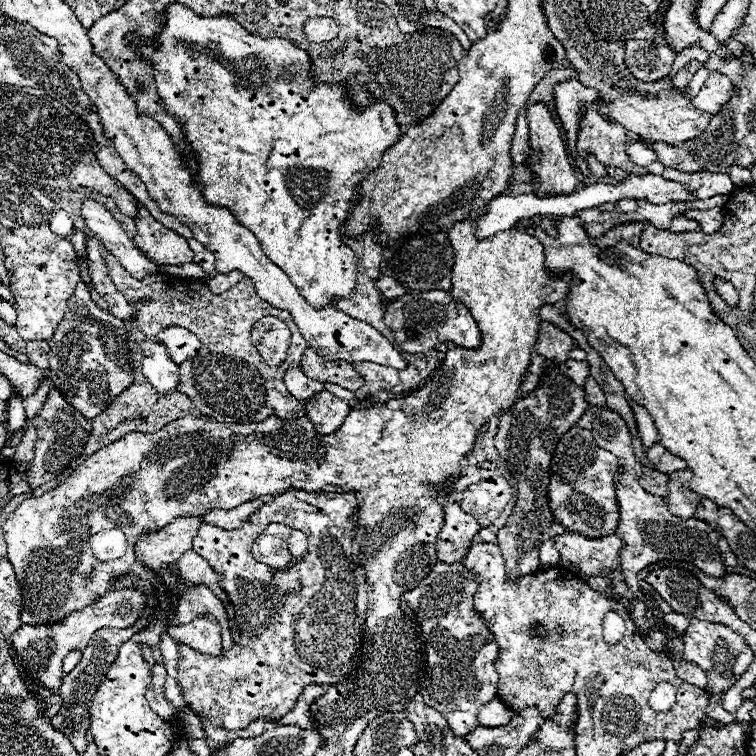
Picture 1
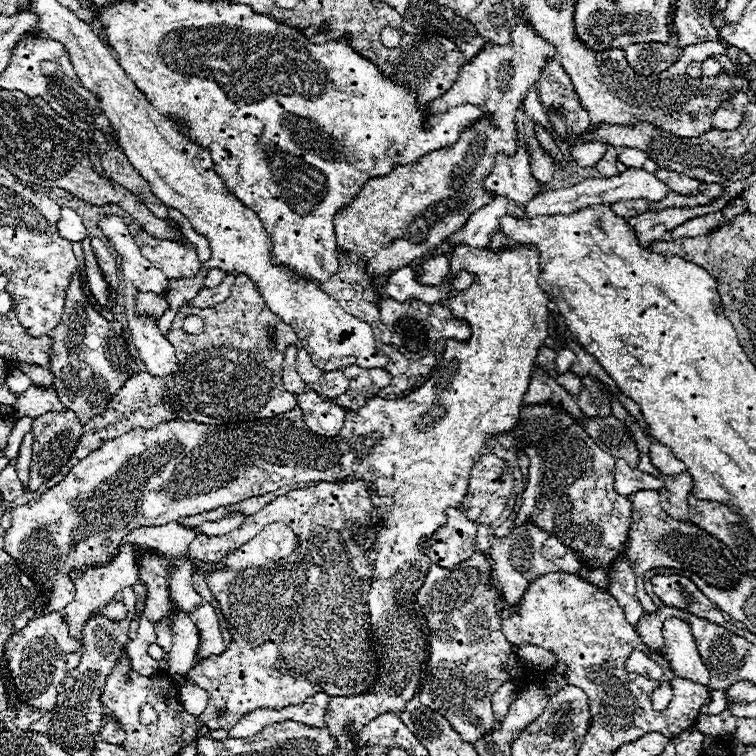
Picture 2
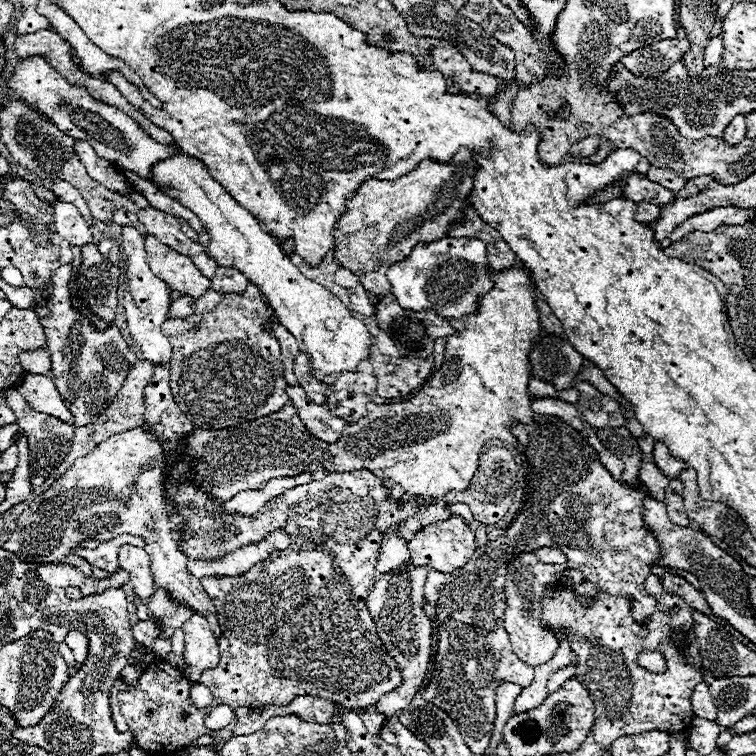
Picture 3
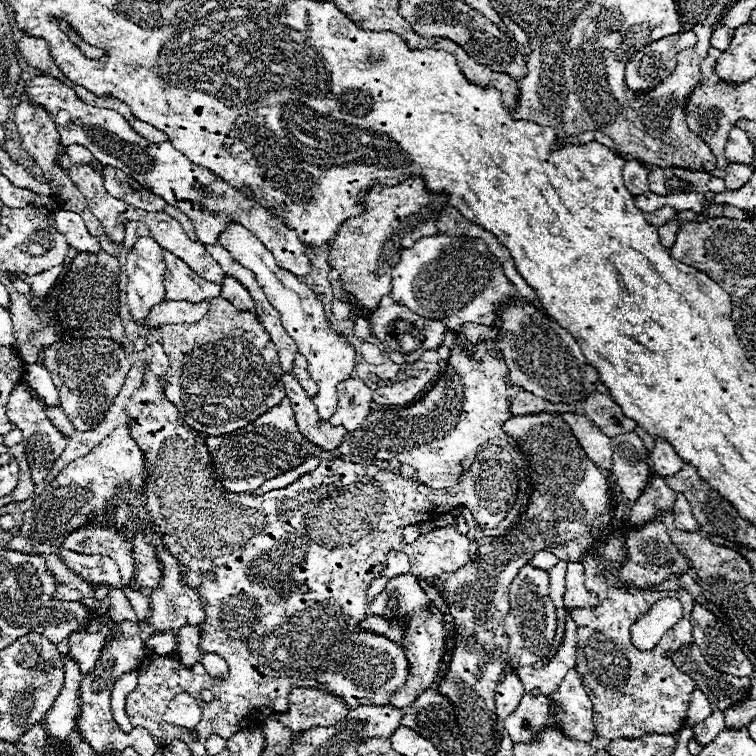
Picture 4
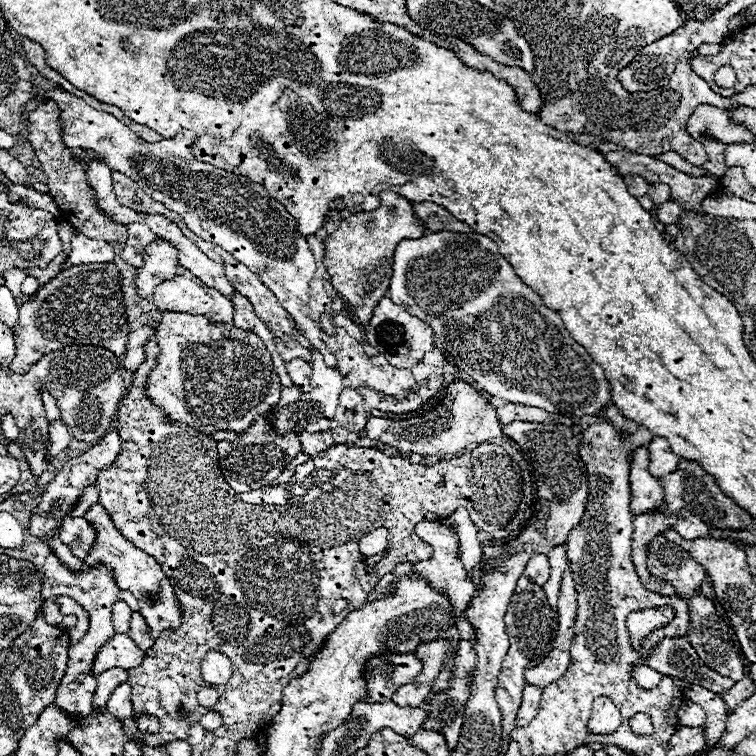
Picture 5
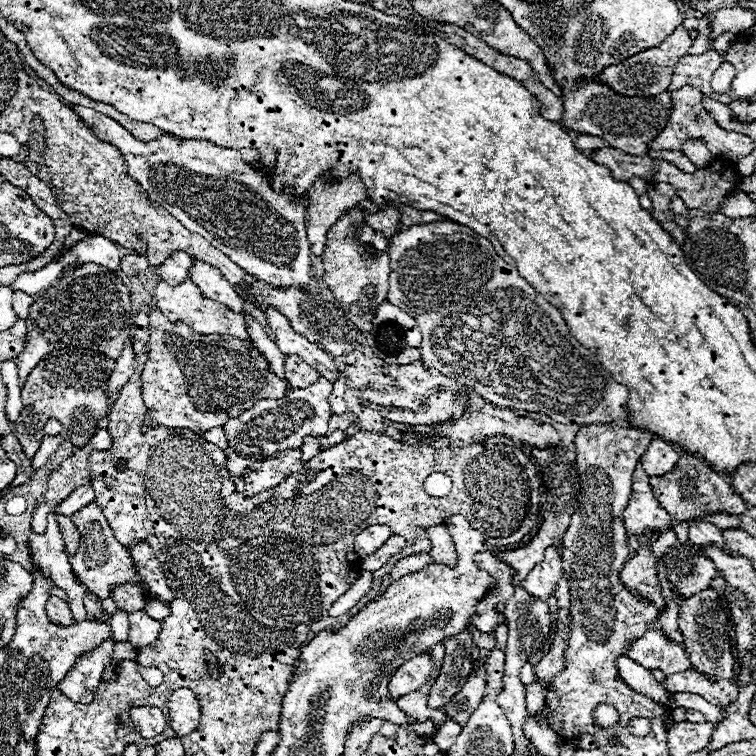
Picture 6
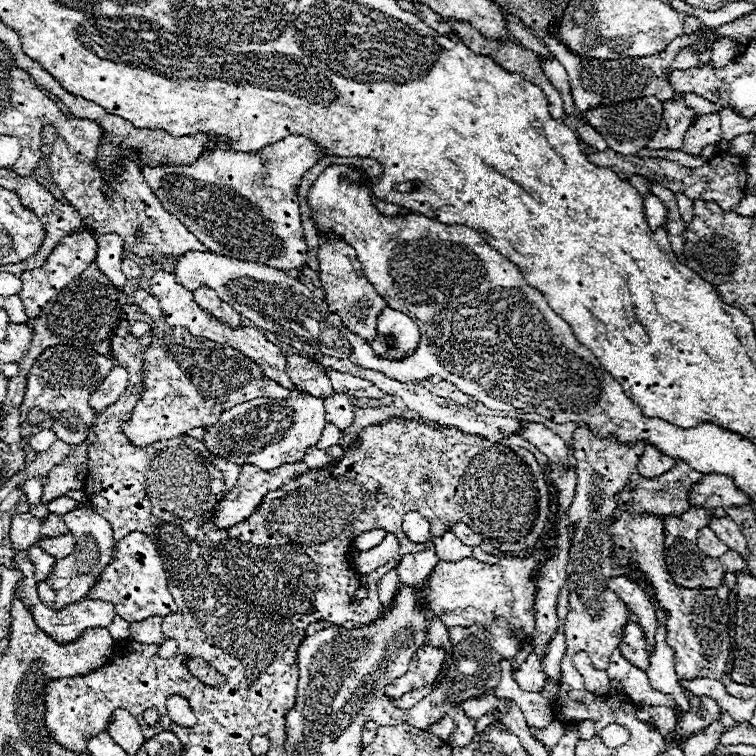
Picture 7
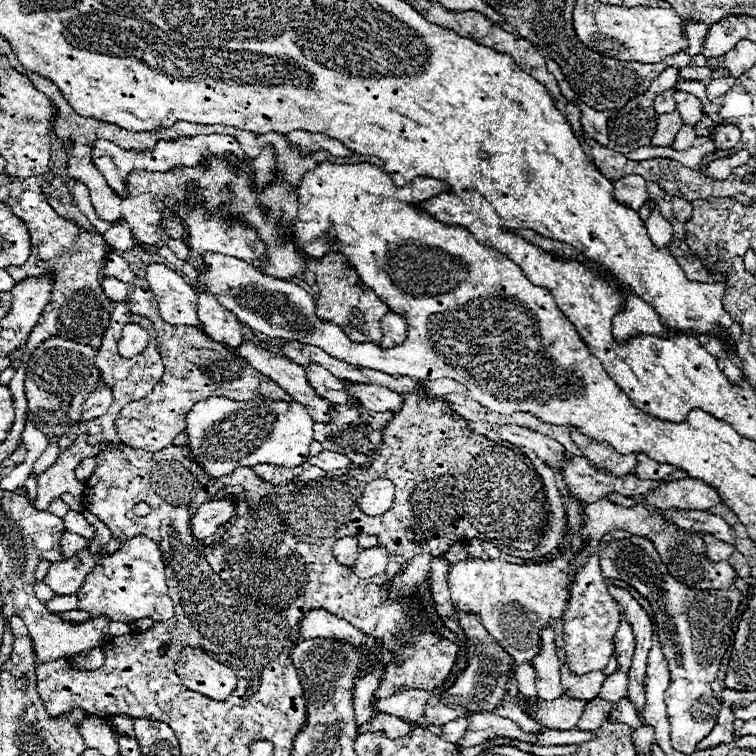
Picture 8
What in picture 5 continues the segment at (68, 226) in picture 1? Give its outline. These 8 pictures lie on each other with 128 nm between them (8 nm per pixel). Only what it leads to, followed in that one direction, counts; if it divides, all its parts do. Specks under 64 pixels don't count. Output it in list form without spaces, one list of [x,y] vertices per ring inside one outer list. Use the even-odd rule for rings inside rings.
[[[72,230],[72,250],[70,258],[64,264],[68,266],[78,266],[78,264],[100,264],[100,262],[112,262],[114,260],[114,248],[106,240],[90,240],[82,232]]]

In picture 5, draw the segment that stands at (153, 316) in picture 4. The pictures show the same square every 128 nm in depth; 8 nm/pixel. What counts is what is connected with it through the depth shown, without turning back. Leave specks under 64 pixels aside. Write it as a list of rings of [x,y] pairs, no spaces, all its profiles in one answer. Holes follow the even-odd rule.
[[[154,323],[145,325],[128,335],[128,342],[126,344],[126,358],[122,362],[122,366],[126,370],[136,370],[145,360],[144,346],[151,340],[154,335]]]

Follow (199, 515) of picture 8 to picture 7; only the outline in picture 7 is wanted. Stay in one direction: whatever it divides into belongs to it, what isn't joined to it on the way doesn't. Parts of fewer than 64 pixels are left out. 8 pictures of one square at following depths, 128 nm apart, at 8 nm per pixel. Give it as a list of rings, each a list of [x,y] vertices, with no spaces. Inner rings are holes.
[[[304,462],[296,464],[284,464],[276,470],[260,470],[258,466],[242,466],[238,482],[232,492],[226,494],[226,498],[216,506],[216,518],[214,524],[218,528],[232,526],[244,518],[248,518],[262,502],[262,498],[270,490],[278,490],[286,480],[308,472],[310,468]]]

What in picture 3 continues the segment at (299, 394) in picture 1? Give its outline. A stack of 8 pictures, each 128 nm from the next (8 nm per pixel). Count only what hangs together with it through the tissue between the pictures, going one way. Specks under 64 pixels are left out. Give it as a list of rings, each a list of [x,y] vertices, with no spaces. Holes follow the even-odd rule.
[[[276,324],[272,328],[272,332],[276,334],[278,342],[280,342],[280,348],[282,348],[282,364],[284,364],[284,378],[288,382],[288,386],[296,386],[296,376],[292,372],[292,364],[294,364],[294,358],[300,354],[298,350],[298,344],[296,344],[296,338],[292,338],[290,332],[286,332],[286,328],[282,324]]]

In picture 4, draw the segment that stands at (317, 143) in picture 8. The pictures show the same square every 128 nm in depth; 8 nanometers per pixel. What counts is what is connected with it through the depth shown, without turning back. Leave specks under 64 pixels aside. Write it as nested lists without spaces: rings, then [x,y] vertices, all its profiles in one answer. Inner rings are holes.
[[[46,74],[30,78],[24,86],[24,96],[32,104],[42,106],[50,114],[60,134],[60,140],[66,142],[66,146],[86,146],[102,164],[120,168],[142,188],[164,198],[170,206],[180,208],[190,218],[202,244],[216,244],[218,234],[230,222],[242,222],[246,228],[252,230],[254,236],[260,238],[260,242],[266,242],[266,248],[274,254],[280,266],[286,266],[286,270],[298,276],[308,276],[312,272],[310,260],[306,258],[304,246],[298,234],[294,234],[294,230],[282,226],[282,222],[278,222],[278,218],[274,218],[266,208],[256,204],[252,198],[246,198],[244,190],[234,190],[232,186],[226,186],[226,182],[222,182],[210,170],[190,162],[170,142],[148,142],[146,138],[136,134],[136,130],[126,122],[122,114],[118,114],[116,110],[96,108],[82,102],[72,88],[64,86],[60,80]],[[198,186],[204,186],[206,194],[202,194]]]

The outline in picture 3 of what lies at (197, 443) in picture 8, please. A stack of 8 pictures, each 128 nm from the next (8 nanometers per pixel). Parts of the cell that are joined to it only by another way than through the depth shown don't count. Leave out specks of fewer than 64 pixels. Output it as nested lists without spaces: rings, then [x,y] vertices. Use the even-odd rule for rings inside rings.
[[[176,148],[178,152],[166,160],[160,160],[152,166],[152,182],[158,186],[160,192],[164,192],[166,196],[178,200],[184,208],[192,210],[200,222],[204,224],[204,230],[210,234],[210,244],[208,244],[208,254],[210,258],[214,258],[220,266],[234,266],[238,270],[242,270],[242,274],[246,274],[248,280],[252,280],[268,298],[270,306],[274,308],[278,320],[282,326],[286,326],[286,330],[296,338],[300,352],[308,354],[310,358],[310,366],[312,366],[312,374],[314,378],[318,378],[320,382],[332,384],[342,372],[350,370],[354,372],[358,368],[360,360],[368,360],[370,356],[370,332],[368,328],[354,318],[344,304],[334,298],[326,288],[322,288],[320,284],[308,280],[292,262],[290,258],[286,258],[286,254],[282,254],[280,246],[276,244],[276,240],[260,226],[260,222],[246,210],[242,208],[206,170],[206,166],[202,164],[202,160],[184,154],[180,148]]]

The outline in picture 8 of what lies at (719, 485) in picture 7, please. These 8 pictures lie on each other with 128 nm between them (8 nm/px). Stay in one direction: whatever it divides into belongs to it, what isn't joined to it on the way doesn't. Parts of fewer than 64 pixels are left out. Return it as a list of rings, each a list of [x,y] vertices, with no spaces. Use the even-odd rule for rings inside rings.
[[[682,478],[670,484],[660,486],[650,496],[640,498],[640,502],[656,506],[660,510],[676,508],[676,510],[708,510],[720,504],[720,494],[714,486],[698,480],[698,478]]]

